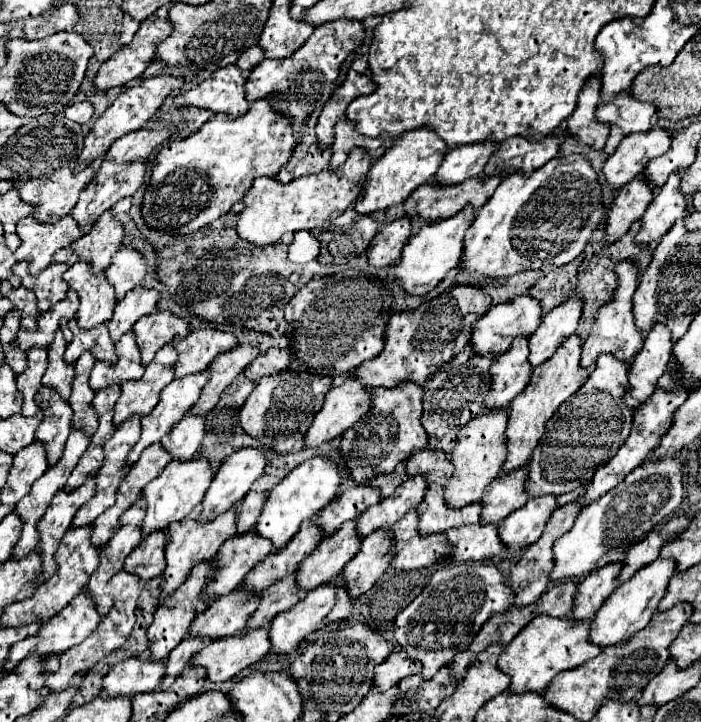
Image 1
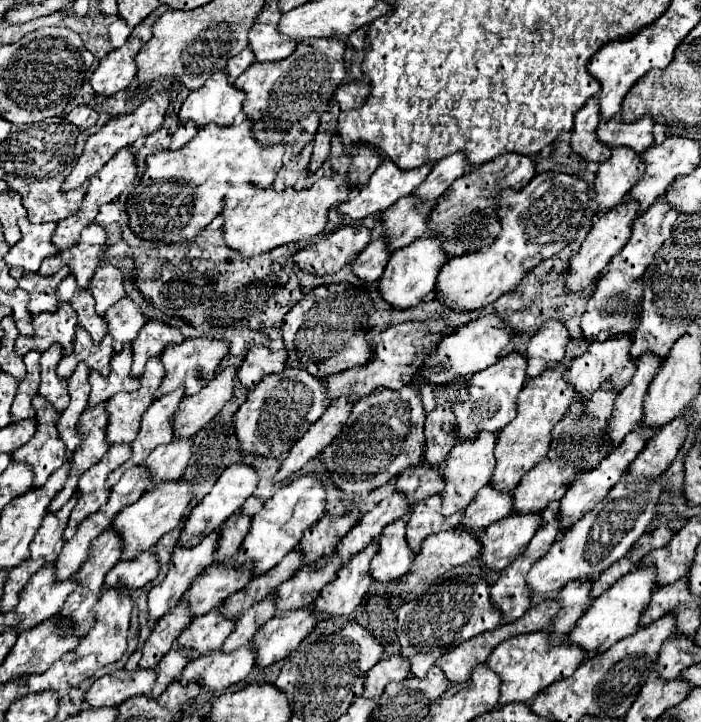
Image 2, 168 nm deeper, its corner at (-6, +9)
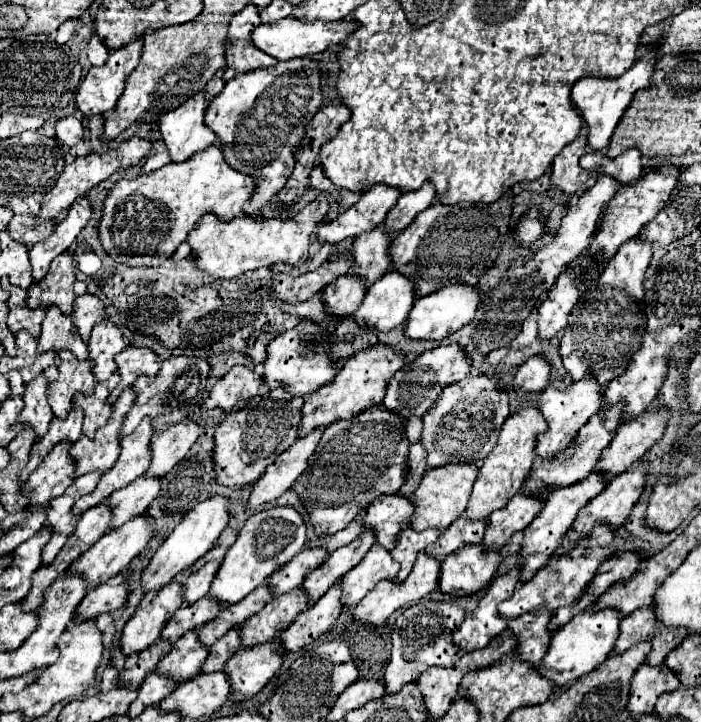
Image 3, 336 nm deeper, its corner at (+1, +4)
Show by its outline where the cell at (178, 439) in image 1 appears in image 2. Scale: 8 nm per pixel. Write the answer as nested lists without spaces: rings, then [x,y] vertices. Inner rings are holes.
[[[193,438],[191,440],[171,440],[169,444],[161,444],[155,448],[147,460],[143,462],[145,466],[151,468],[153,474],[153,486],[147,490],[153,490],[155,484],[163,480],[177,480],[183,476],[189,460],[193,454]]]

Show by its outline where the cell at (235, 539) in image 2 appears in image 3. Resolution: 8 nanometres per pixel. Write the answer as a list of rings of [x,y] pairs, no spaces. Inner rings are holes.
[[[214,547],[202,559],[198,559],[198,565],[182,581],[182,587],[184,587],[184,605],[196,603],[198,599],[202,599],[208,593],[210,583],[212,583],[212,579],[216,575],[216,571],[218,571],[224,555],[226,555],[224,547]]]

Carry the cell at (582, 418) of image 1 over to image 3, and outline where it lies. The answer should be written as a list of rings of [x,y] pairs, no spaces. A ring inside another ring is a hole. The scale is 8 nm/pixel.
[[[522,493],[514,495],[504,509],[490,515],[482,547],[486,551],[496,551],[496,549],[504,547],[516,531],[526,529],[528,523],[532,521],[532,517],[536,517],[536,513],[540,513],[546,497],[548,497],[548,493],[542,499],[526,497]]]

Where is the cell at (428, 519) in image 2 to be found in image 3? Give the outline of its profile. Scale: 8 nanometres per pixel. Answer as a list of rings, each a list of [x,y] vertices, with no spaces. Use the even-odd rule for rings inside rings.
[[[404,529],[402,537],[396,543],[396,549],[390,551],[392,559],[400,563],[400,571],[394,579],[394,583],[402,583],[408,573],[412,571],[412,565],[416,561],[416,553],[424,551],[428,545],[432,545],[438,539],[440,531],[438,529],[426,529],[426,531],[414,531],[414,529]]]

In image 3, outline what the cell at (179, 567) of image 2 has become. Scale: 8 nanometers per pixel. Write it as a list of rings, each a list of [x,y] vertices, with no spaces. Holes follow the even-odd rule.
[[[170,583],[154,599],[138,609],[134,617],[126,623],[120,639],[122,655],[134,655],[148,649],[154,641],[160,639],[160,633],[168,619],[174,615],[176,609],[182,607],[182,585]]]

